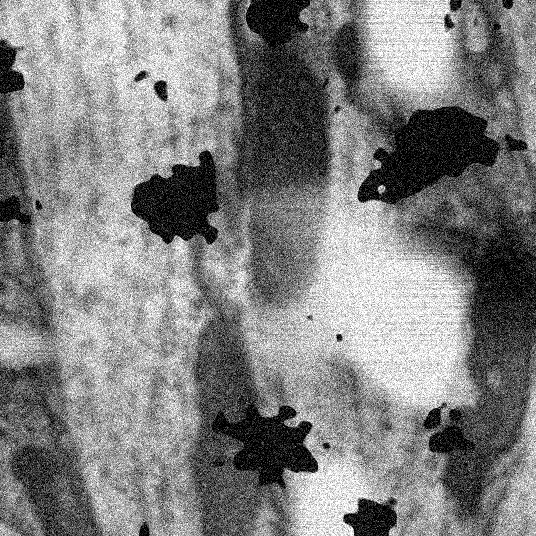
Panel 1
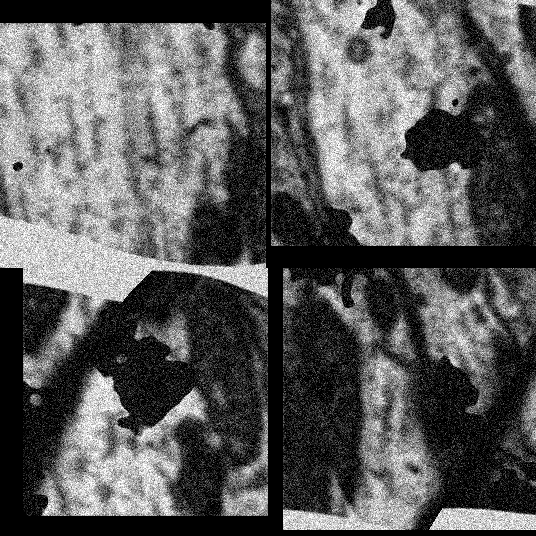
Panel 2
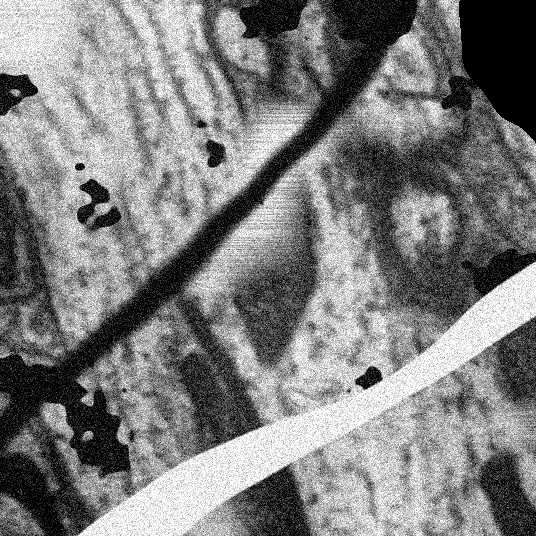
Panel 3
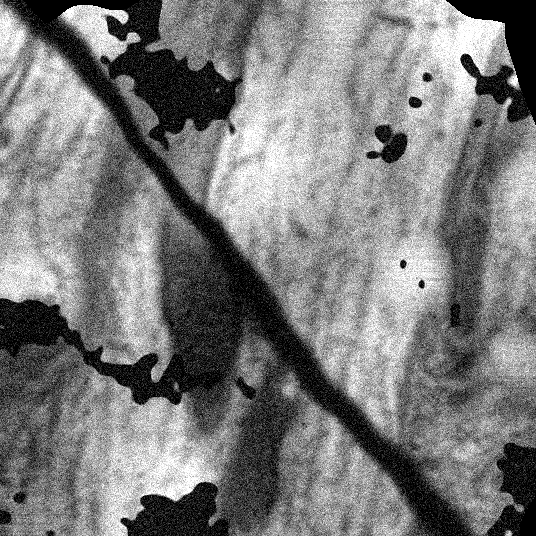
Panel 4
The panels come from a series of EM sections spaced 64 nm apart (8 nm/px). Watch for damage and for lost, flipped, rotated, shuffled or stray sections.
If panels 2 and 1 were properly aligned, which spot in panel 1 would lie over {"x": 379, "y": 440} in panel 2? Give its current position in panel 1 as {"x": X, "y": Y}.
{"x": 344, "y": 175}

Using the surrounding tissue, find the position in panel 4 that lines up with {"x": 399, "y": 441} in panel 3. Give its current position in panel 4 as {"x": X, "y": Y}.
{"x": 96, "y": 467}

